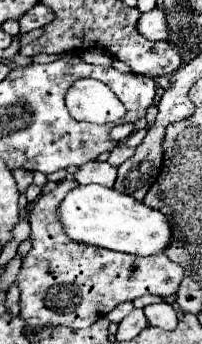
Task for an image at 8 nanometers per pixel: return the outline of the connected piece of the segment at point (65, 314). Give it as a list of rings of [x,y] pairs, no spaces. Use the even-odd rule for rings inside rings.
[[[75,180],[61,182],[55,190],[43,194],[29,212],[33,248],[23,258],[23,268],[17,276],[17,284],[21,288],[21,316],[29,320],[37,318],[41,310],[51,310],[59,314],[61,324],[71,328],[87,328],[123,302],[133,302],[145,294],[175,294],[181,280],[185,278],[185,272],[165,254],[139,258],[83,242],[73,242],[65,234],[57,216],[57,208],[65,194],[75,186]]]

